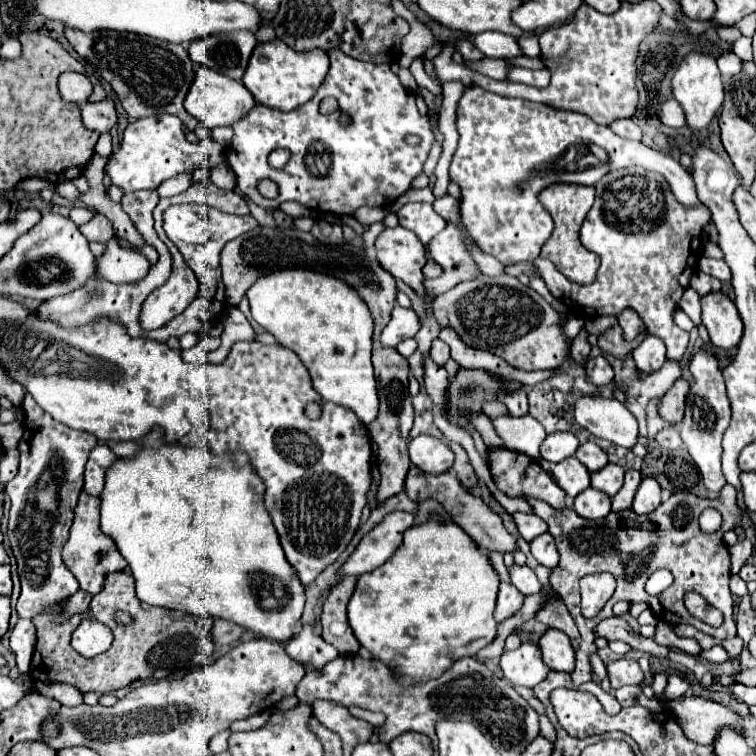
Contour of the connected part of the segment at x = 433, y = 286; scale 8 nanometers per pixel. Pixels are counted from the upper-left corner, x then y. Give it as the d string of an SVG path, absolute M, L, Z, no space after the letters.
M448 223L446 229L428 243L428 251L432 259L444 269L442 277L424 281L428 295L436 297L456 287L460 281L470 281L480 275L480 269L472 259L464 237L466 237L466 231L462 231L454 223Z

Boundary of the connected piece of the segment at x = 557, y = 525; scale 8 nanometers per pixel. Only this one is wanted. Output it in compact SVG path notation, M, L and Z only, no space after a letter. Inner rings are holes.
M726 485L720 493L720 499L714 499L714 501L696 497L688 491L678 491L678 493L672 493L672 497L668 501L664 501L652 515L640 517L632 509L626 509L620 513L612 511L608 517L604 517L600 521L584 519L570 507L552 509L546 501L536 501L532 497L526 497L526 501L534 509L534 513L548 523L548 531L556 539L556 547L560 553L560 563L558 563L558 567L552 569L550 585L566 603L568 611L576 619L576 625L578 625L580 635L582 635L580 647L576 651L576 669L572 671L572 681L576 687L592 679L590 655L598 651L598 647L594 645L594 639L596 639L594 627L602 619L612 615L612 607L618 601L628 601L628 603L646 601L652 607L658 621L668 621L670 625L690 623L690 625L698 627L700 631L704 631L712 637L718 637L718 639L732 639L736 635L736 623L732 619L732 595L728 589L728 583L730 583L730 551L724 543L724 533L734 529L736 523L740 523L740 511L736 505L736 489L732 485ZM706 507L714 507L722 515L722 527L714 533L704 533L698 527L698 517ZM644 521L656 523L658 529L656 531L640 529L640 525ZM652 559L666 559L666 561L656 561L656 565L652 565ZM662 567L672 571L674 583L672 583L672 587L662 591L658 597L648 597L644 591L644 583L648 581L648 577L656 569L662 569ZM600 571L608 571L616 577L616 591L610 597L610 601L604 605L604 609L594 619L584 619L580 615L578 581L580 581L580 577L584 577L588 573L600 573ZM686 591L700 593L708 605L716 607L724 617L722 625L712 627L712 625L706 625L704 621L696 621L694 615L690 615L684 607L682 597Z

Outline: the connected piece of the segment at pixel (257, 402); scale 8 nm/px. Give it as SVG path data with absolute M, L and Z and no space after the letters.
M236 343L232 347L232 351L228 353L228 357L218 363L218 365L210 365L210 375L212 375L212 385L210 385L210 433L208 433L208 447L214 451L214 453L228 453L228 451L246 451L250 457L252 457L252 465L256 469L256 473L264 479L266 483L266 497L264 497L264 503L266 503L266 509L274 521L274 527L280 535L280 543L282 543L282 549L286 553L286 559L288 563L296 569L302 585L310 585L328 565L332 565L342 553L344 549L348 547L348 543L352 541L358 525L360 525L360 515L362 515L362 509L366 505L366 493L370 489L370 457L372 457L372 451L370 451L370 437L368 437L368 429L360 423L360 419L346 407L340 407L340 405L334 405L334 403L324 403L322 407L322 417L316 419L316 421L310 421L306 419L304 415L304 405L310 401L310 389L312 389L312 401L318 401L320 395L314 391L312 387L312 379L308 377L308 369L304 369L304 363L300 361L300 357L296 357L296 353L292 353L292 349L286 349L282 345L264 345L264 343Z

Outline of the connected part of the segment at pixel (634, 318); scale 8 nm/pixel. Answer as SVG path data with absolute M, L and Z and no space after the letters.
M622 311L620 313L620 327L624 329L624 337L626 337L626 341L632 341L632 339L636 339L638 335L640 335L640 329L642 329L642 321L640 321L640 317L638 317L638 313L636 311Z

